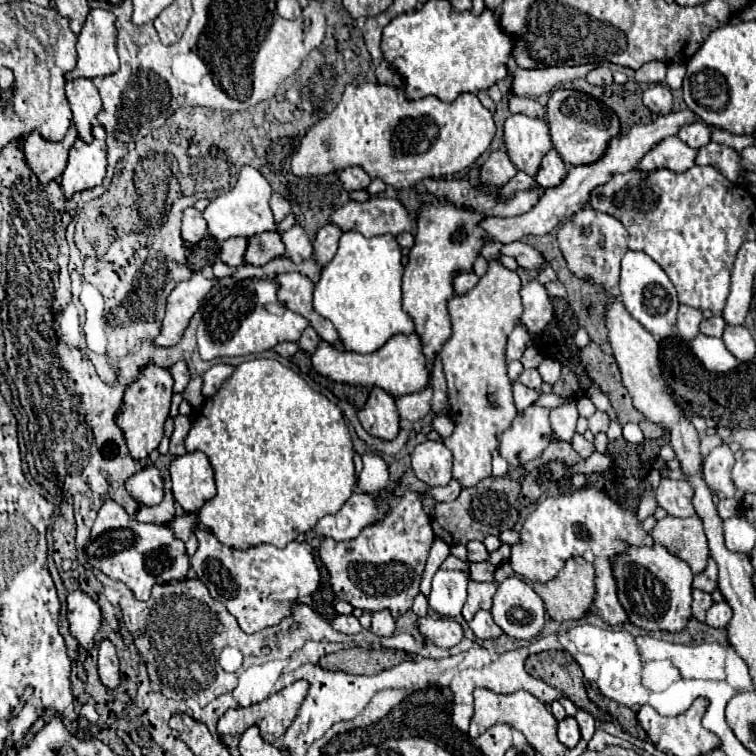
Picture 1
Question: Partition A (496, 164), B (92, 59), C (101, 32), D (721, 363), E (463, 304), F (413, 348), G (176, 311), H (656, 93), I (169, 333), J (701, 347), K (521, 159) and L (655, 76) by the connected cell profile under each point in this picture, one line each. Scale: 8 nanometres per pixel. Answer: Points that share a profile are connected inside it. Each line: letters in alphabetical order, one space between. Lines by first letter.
A
B C
D J
E
F
G I
H
K
L

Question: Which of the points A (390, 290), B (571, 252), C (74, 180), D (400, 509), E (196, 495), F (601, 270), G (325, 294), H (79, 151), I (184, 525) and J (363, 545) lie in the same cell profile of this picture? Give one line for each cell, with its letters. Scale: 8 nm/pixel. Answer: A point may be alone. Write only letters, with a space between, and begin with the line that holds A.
A G
B F
C H
D J
E
I

